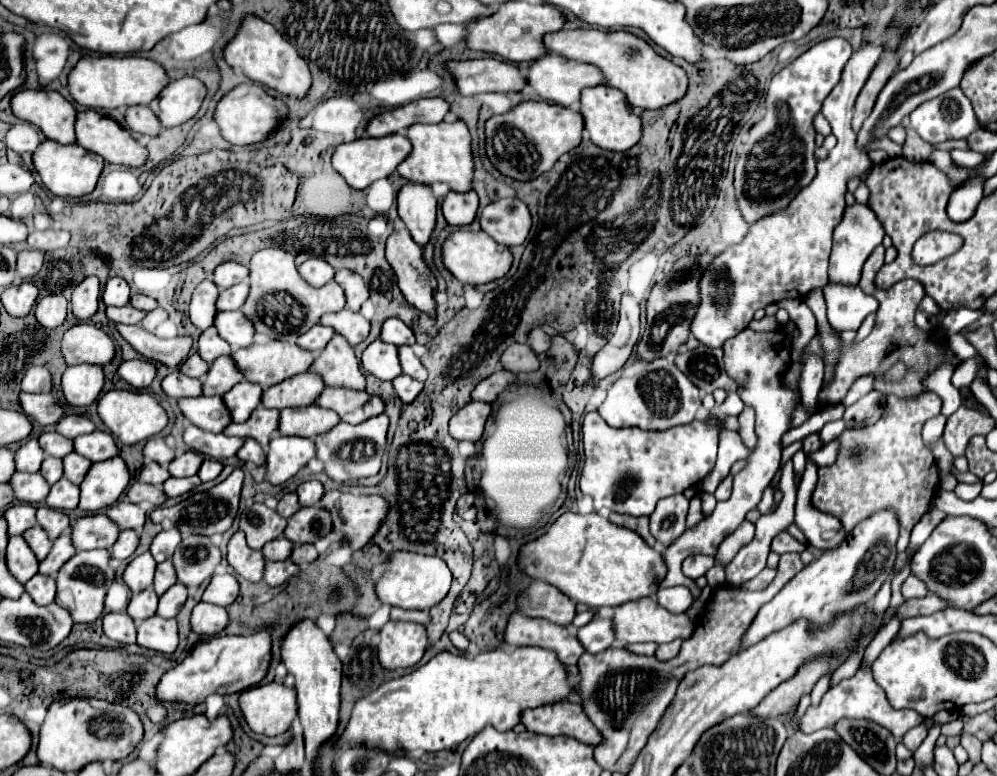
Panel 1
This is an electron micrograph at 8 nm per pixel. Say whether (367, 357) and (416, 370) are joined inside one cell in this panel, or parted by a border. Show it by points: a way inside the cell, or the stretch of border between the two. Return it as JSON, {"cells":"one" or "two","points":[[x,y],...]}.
{"cells":"two","points":[[399,347],[399,359],[401,362],[403,373]]}

